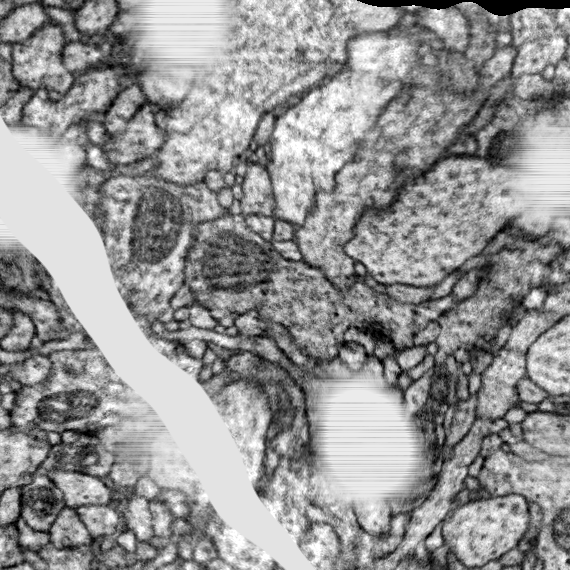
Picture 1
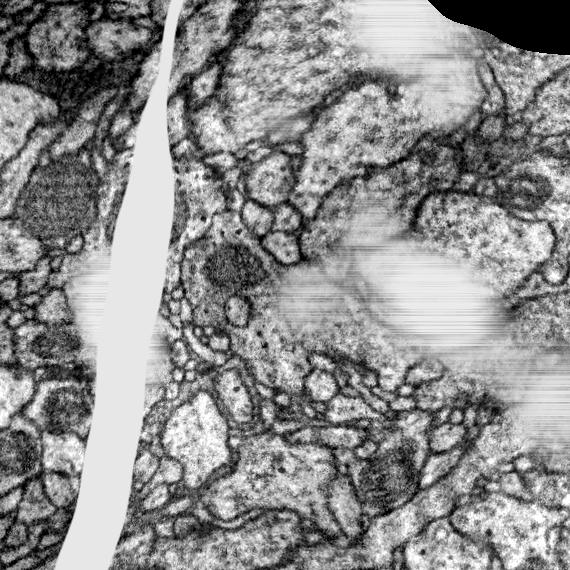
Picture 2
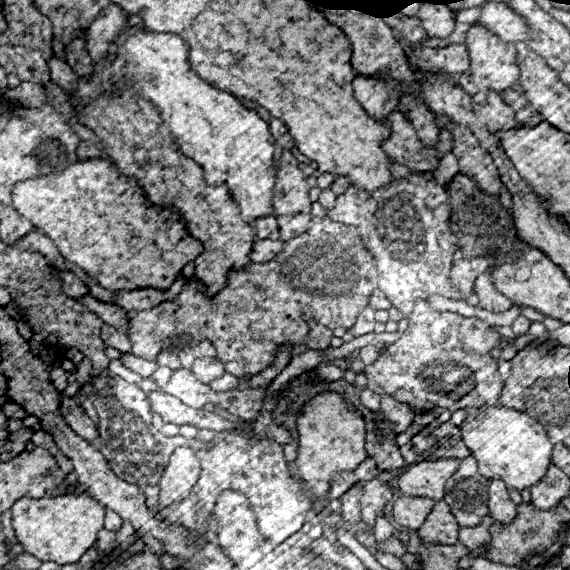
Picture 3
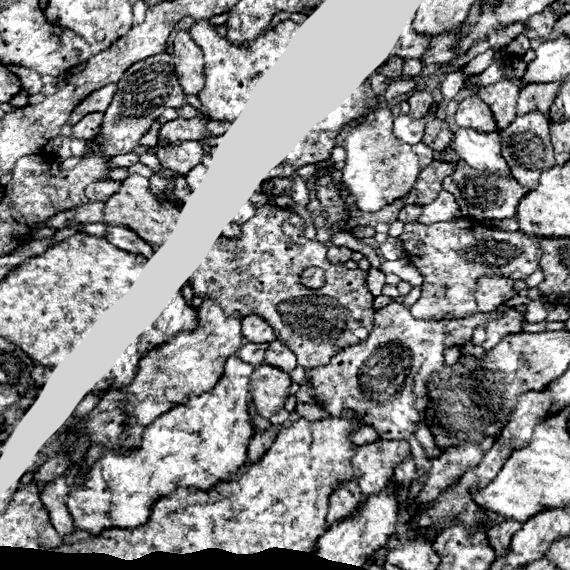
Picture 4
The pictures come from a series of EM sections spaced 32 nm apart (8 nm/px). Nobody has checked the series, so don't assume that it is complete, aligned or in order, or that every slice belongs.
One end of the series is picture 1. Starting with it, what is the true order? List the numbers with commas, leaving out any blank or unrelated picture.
1, 3, 4, 2

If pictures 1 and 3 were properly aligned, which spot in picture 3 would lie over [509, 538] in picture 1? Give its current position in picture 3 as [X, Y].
[32, 543]

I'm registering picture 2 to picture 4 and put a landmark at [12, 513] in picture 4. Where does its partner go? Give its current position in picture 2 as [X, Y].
[528, 82]

